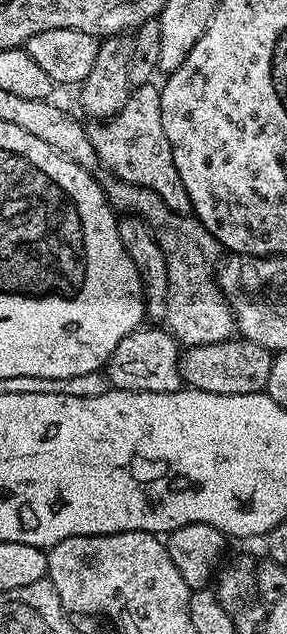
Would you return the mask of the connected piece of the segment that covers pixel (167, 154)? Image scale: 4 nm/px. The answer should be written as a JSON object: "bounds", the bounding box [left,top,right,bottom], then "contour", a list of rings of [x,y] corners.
{"bounds":[87,85,191,214],"contour":[[[156,85],[136,87],[130,93],[127,104],[123,104],[123,108],[113,118],[104,122],[101,120],[94,121],[88,127],[87,133],[91,144],[95,148],[100,165],[104,167],[108,173],[113,174],[119,180],[123,180],[127,184],[135,184],[143,188],[151,188],[151,192],[155,192],[161,197],[163,202],[176,214],[189,214],[191,207],[189,197],[187,196],[187,188],[183,188],[183,180],[179,180],[179,172],[175,172],[175,164],[173,163],[173,149],[167,140],[167,132],[163,132],[163,116],[161,115],[161,92]]]}

